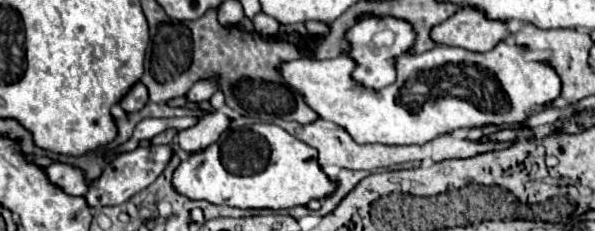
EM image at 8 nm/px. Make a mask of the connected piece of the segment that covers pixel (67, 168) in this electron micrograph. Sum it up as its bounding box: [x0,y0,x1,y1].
[46,163,88,195]

